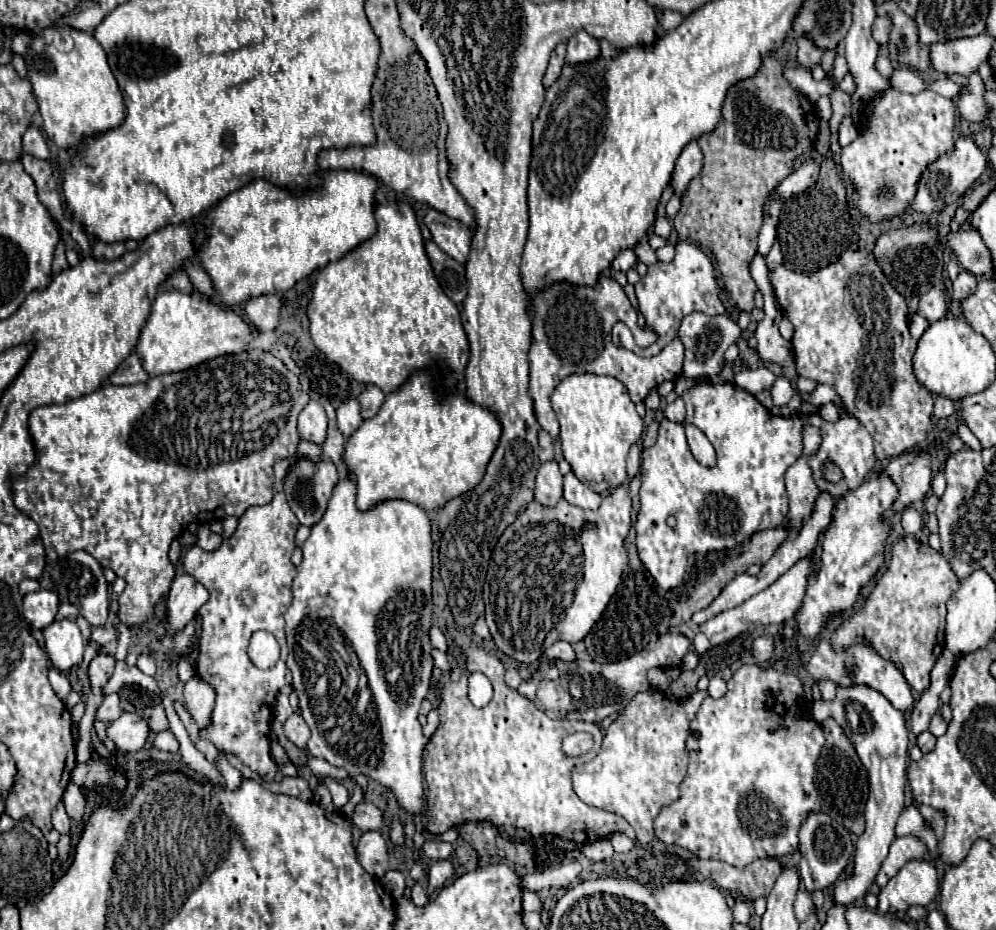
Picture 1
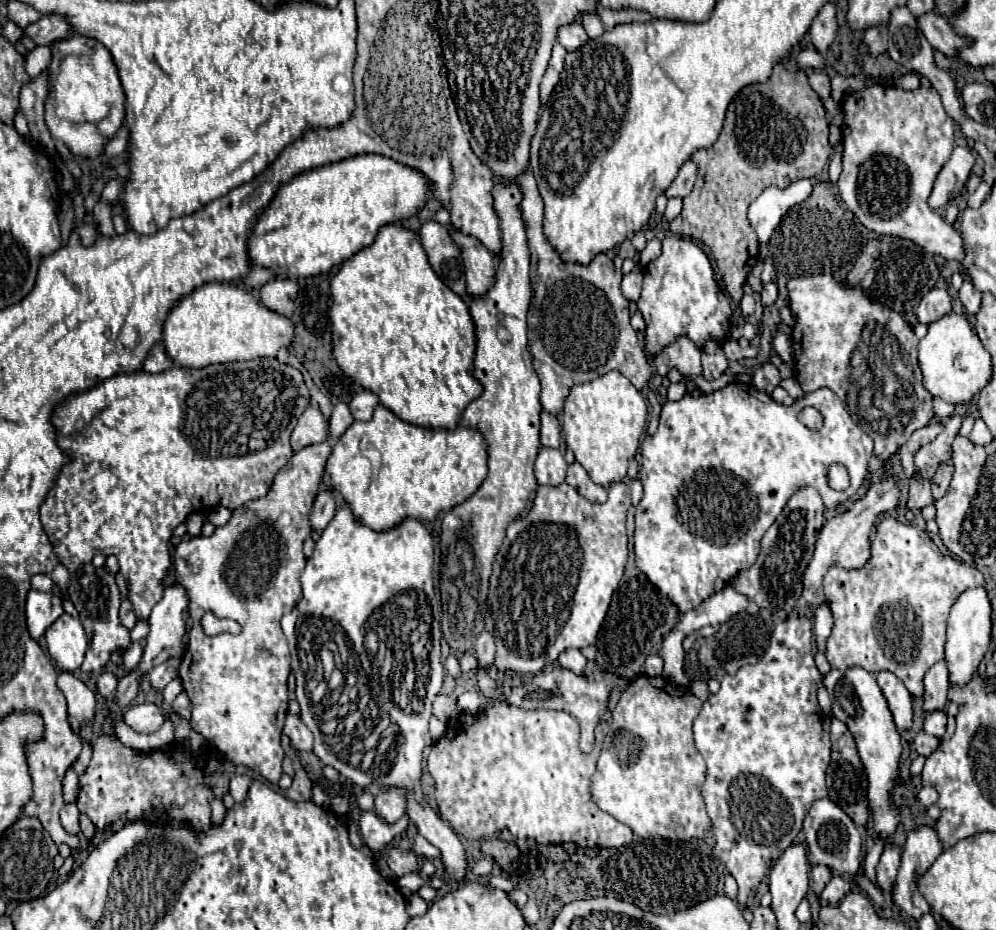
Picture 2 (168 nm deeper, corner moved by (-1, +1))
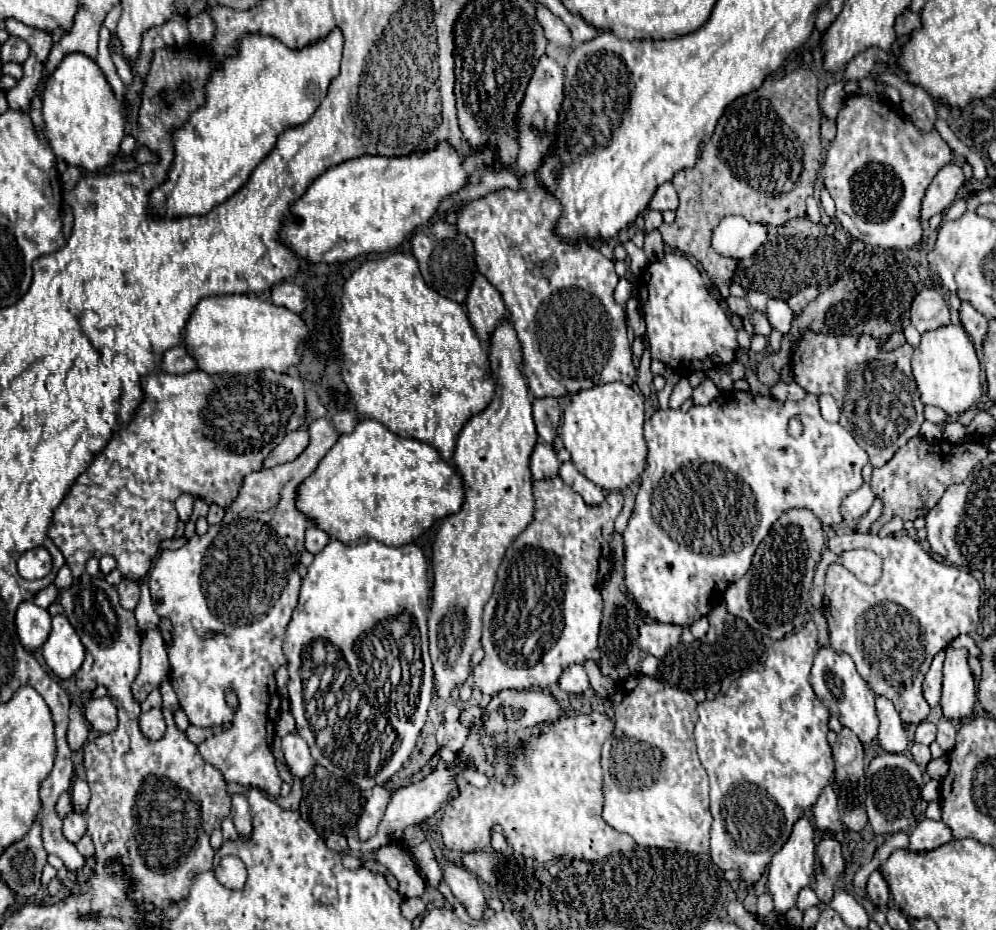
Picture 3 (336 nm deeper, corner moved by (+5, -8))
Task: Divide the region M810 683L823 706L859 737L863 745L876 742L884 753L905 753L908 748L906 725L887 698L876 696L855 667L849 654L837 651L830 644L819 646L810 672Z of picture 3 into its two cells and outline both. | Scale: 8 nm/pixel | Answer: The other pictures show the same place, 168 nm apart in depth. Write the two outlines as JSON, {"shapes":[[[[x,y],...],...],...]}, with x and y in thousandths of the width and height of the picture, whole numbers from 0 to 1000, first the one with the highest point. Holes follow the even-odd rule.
{"shapes":[[[[833,692],[822,695],[814,717],[813,734],[818,747],[830,760],[834,770],[840,772],[846,782],[855,785],[866,801],[879,797],[883,781],[878,757],[880,746],[866,731],[852,703],[838,699]]],[[[880,748],[878,753],[883,774],[880,798],[888,810],[909,810],[912,804],[910,780],[907,780],[903,766],[891,751]]]]}

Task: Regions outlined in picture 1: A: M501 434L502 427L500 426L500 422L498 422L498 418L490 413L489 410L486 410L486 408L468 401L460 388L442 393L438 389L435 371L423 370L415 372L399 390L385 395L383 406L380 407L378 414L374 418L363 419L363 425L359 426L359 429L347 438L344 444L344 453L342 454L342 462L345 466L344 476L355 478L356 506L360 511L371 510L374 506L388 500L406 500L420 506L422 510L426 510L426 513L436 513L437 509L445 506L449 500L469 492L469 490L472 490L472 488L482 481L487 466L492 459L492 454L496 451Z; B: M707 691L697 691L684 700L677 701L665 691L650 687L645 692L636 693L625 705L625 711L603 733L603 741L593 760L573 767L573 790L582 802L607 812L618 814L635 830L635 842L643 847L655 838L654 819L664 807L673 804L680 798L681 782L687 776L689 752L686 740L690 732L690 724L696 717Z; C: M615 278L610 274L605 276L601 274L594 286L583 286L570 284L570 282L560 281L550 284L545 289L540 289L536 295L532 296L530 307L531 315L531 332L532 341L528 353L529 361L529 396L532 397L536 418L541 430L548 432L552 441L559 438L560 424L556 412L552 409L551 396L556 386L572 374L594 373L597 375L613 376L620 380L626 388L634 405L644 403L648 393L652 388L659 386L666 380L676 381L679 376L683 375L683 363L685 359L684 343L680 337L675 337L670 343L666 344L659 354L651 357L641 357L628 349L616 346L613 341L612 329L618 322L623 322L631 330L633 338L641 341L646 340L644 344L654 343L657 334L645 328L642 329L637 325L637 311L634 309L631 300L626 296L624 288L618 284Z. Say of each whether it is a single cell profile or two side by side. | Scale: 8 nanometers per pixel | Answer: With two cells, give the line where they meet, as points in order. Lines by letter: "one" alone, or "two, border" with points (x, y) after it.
A: one
B: one
C: one

